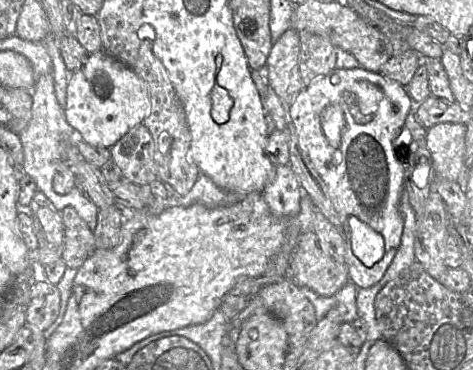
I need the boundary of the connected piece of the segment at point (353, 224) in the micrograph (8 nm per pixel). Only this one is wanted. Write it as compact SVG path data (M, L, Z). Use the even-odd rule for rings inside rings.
M361 66L353 69L334 69L326 76L318 76L314 78L308 86L304 87L300 91L293 103L289 105L289 114L298 136L299 144L303 150L307 151L313 167L326 184L333 206L340 218L340 227L337 228L342 231L346 239L345 265L350 281L354 283L357 288L369 288L379 282L391 264L400 245L403 230L403 218L400 214L399 204L401 194L404 189L405 172L404 164L399 157L399 150L398 148L396 150L396 146L394 147L394 139L398 136L398 132L405 125L407 115L414 108L415 103L404 86L397 81L384 77L379 72L369 71ZM329 106L339 106L344 117L344 126L341 133L340 130L338 130L337 133L334 134L335 140L331 142L324 134L321 116L323 111Z

